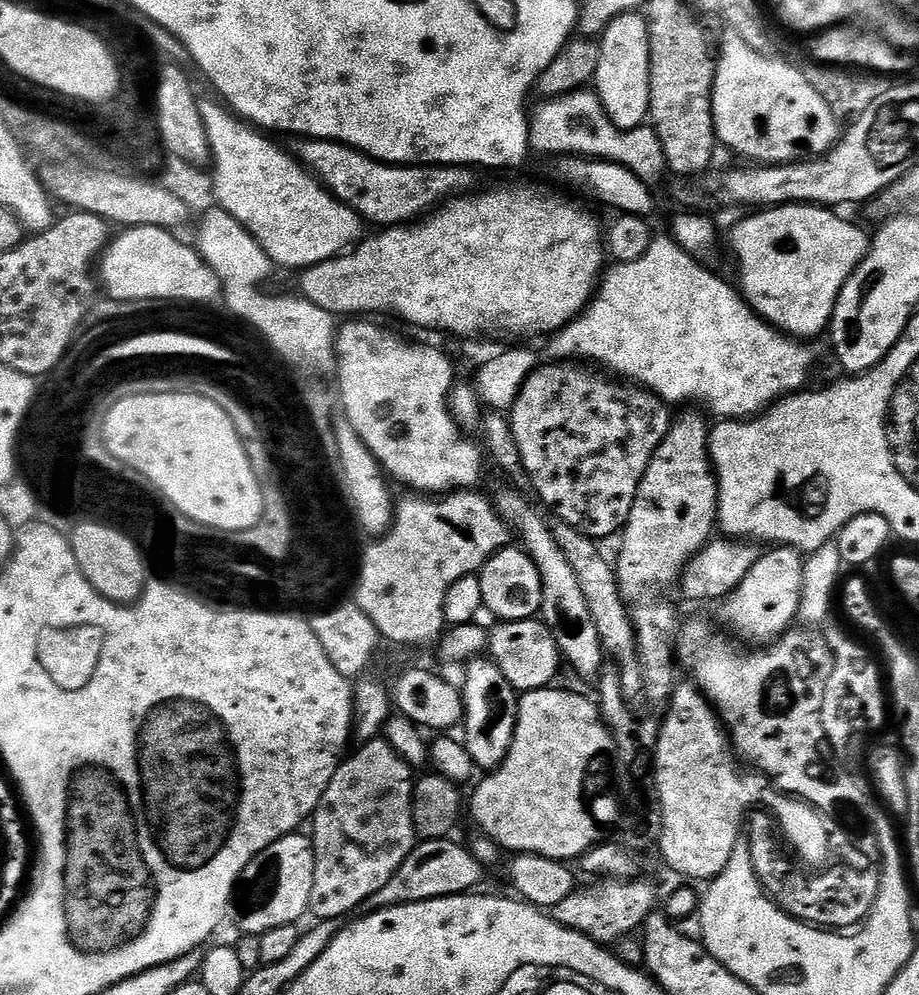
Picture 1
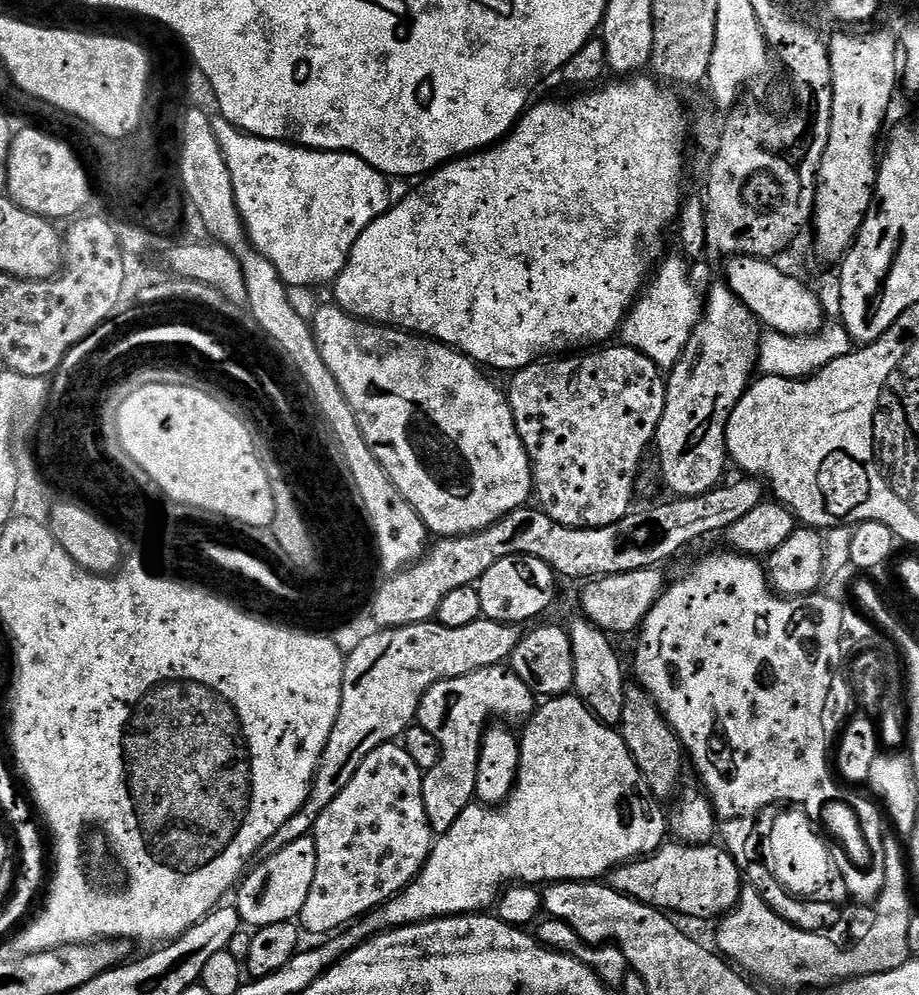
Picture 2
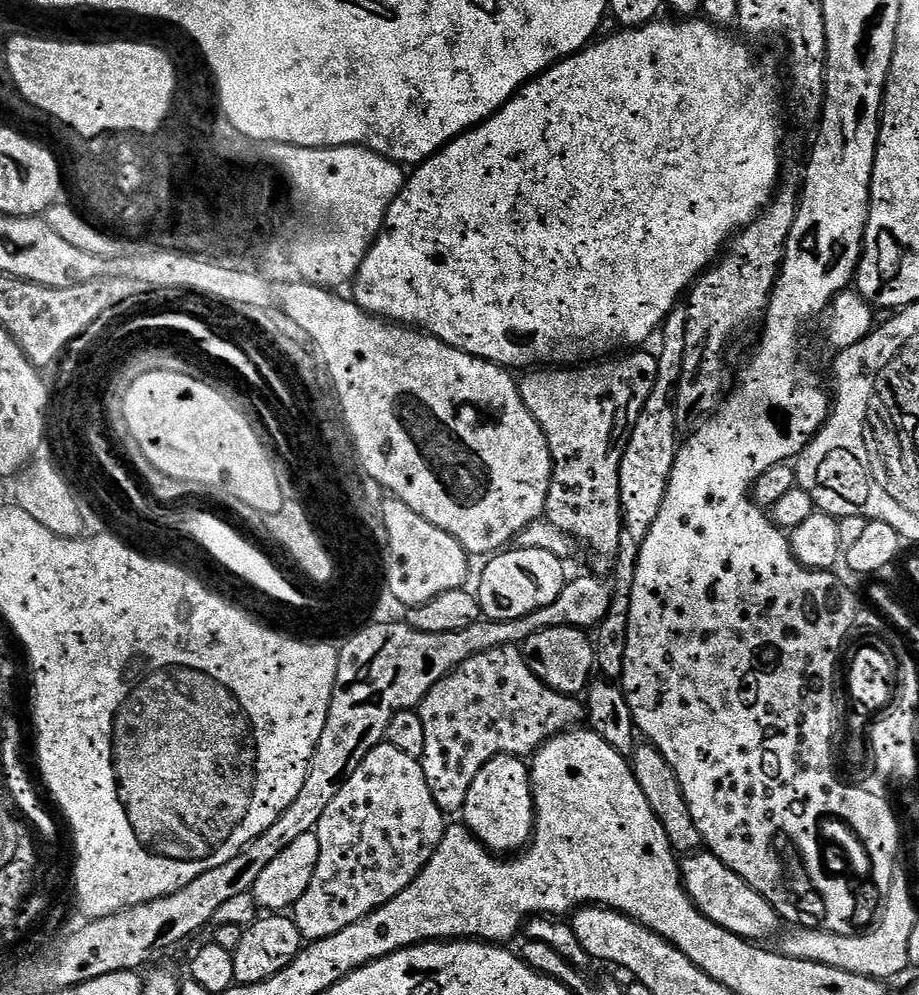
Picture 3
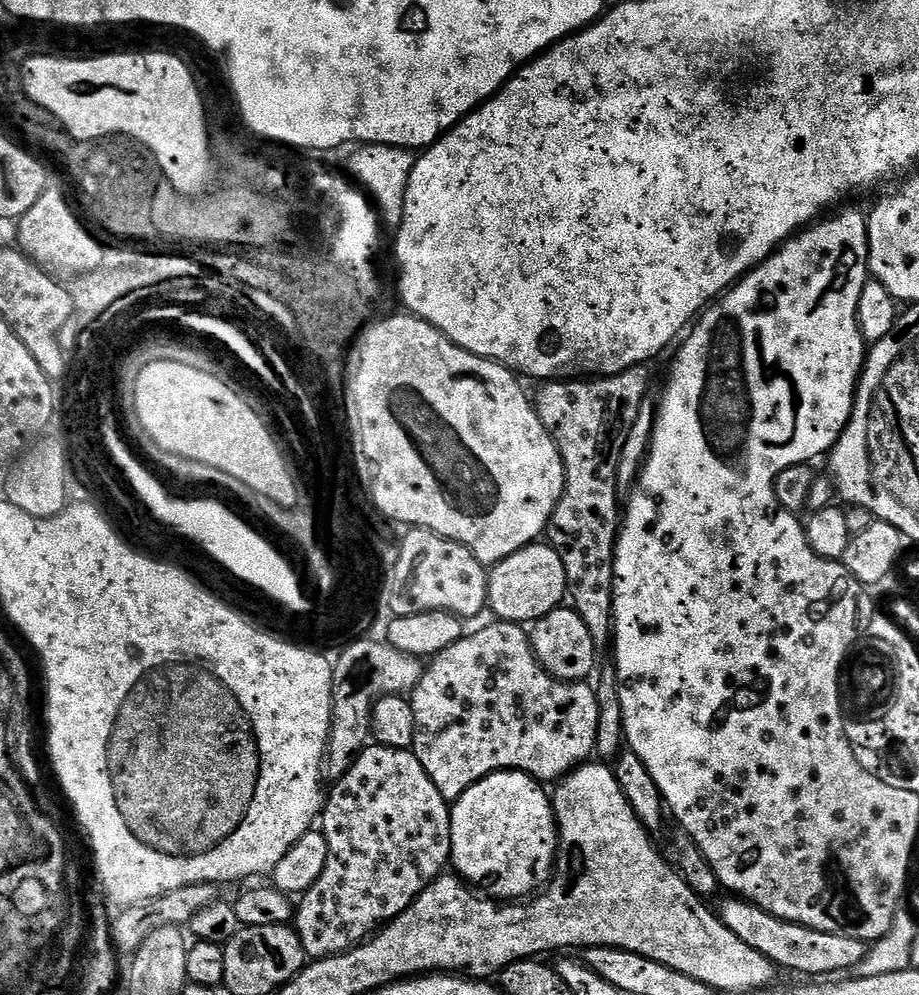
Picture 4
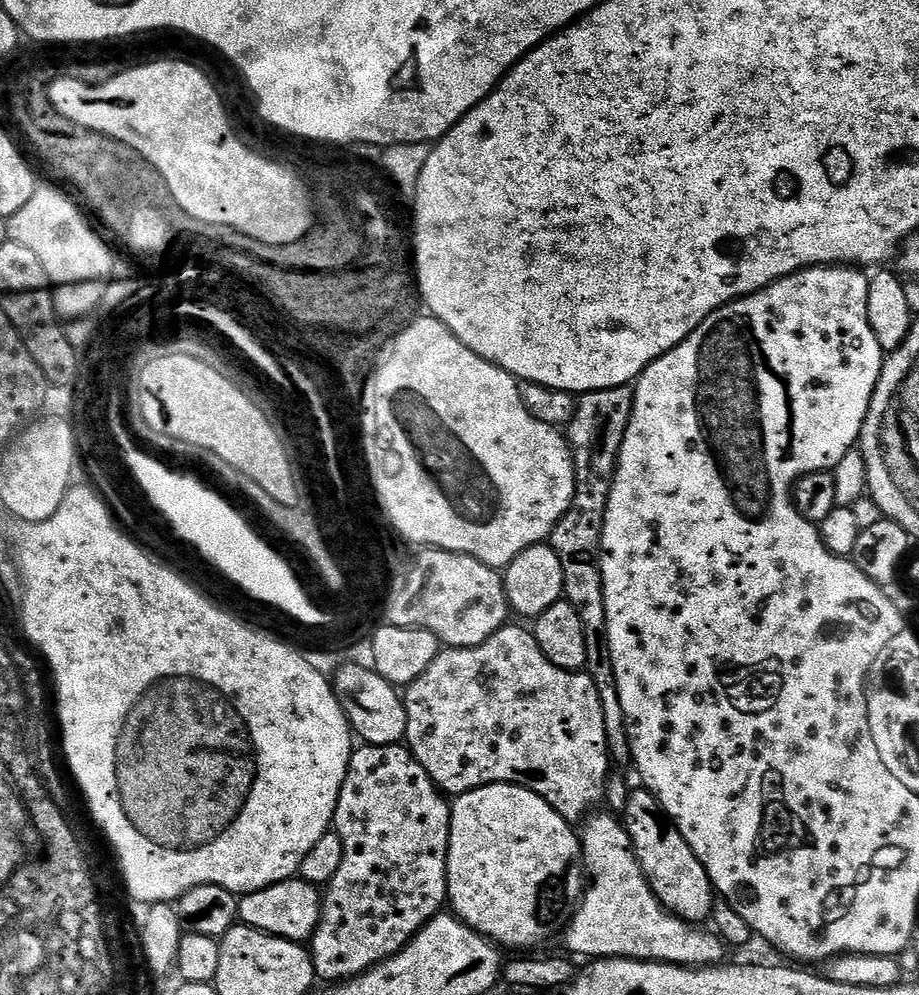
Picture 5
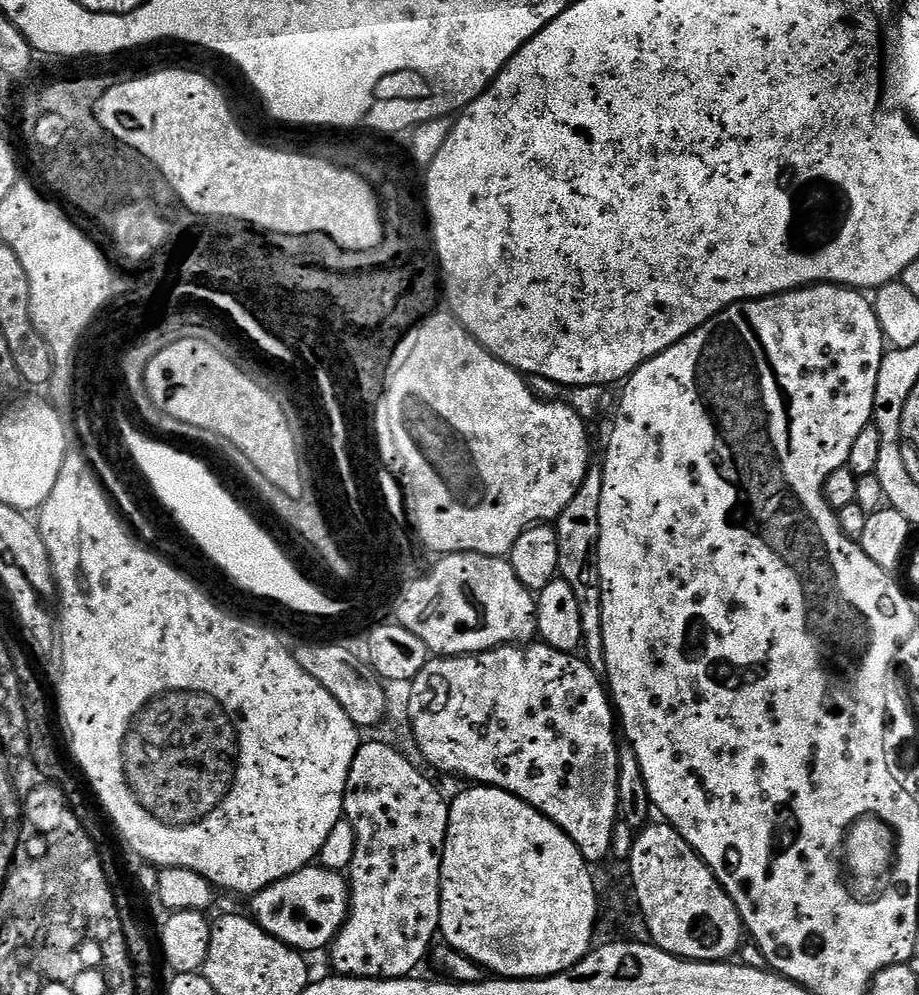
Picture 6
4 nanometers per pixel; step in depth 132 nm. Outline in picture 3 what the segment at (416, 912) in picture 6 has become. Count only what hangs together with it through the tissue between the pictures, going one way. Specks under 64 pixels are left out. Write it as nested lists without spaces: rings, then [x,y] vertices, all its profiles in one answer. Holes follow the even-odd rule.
[[[387,742],[380,744],[366,758],[362,766],[350,774],[350,782],[338,790],[334,802],[326,806],[322,818],[318,818],[316,837],[318,838],[318,866],[314,866],[314,878],[306,886],[306,894],[298,898],[294,909],[294,919],[301,937],[305,941],[330,938],[338,930],[346,930],[354,922],[366,918],[374,910],[386,906],[390,898],[398,898],[418,874],[430,862],[444,837],[446,814],[434,802],[426,774],[420,760],[398,750]]]

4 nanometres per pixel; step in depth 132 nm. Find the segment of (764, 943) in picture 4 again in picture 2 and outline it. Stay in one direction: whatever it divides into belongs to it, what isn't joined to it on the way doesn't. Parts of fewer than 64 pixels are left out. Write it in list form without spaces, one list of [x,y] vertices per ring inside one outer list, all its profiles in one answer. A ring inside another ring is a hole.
[[[672,840],[661,845],[659,851],[639,860],[628,861],[613,868],[606,877],[606,882],[612,889],[626,893],[638,901],[661,911],[675,912],[684,916],[692,916],[698,920],[714,920],[727,915],[735,908],[744,889],[740,876],[739,861],[726,848],[718,844],[689,845]]]

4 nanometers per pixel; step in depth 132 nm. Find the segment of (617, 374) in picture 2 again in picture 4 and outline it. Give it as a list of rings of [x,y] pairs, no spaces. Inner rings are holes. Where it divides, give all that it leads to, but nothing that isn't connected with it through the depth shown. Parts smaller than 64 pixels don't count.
[[[647,367],[631,368],[625,372],[619,372],[617,376],[601,376],[599,378],[565,378],[562,380],[553,380],[544,382],[539,385],[540,388],[534,392],[534,407],[542,426],[549,434],[552,435],[552,441],[558,446],[558,454],[564,463],[564,493],[550,518],[546,529],[547,543],[552,545],[552,549],[562,558],[562,566],[566,566],[566,578],[568,579],[568,596],[570,597],[571,607],[586,622],[587,628],[590,629],[590,638],[594,638],[594,646],[598,650],[604,648],[611,649],[614,644],[614,625],[612,623],[612,607],[614,606],[614,558],[616,557],[616,537],[620,535],[622,527],[622,495],[621,489],[616,482],[618,474],[618,462],[622,458],[622,446],[626,446],[626,438],[630,434],[630,429],[634,426],[634,418],[638,418],[638,410],[646,402],[644,396],[648,392],[648,371]]]

